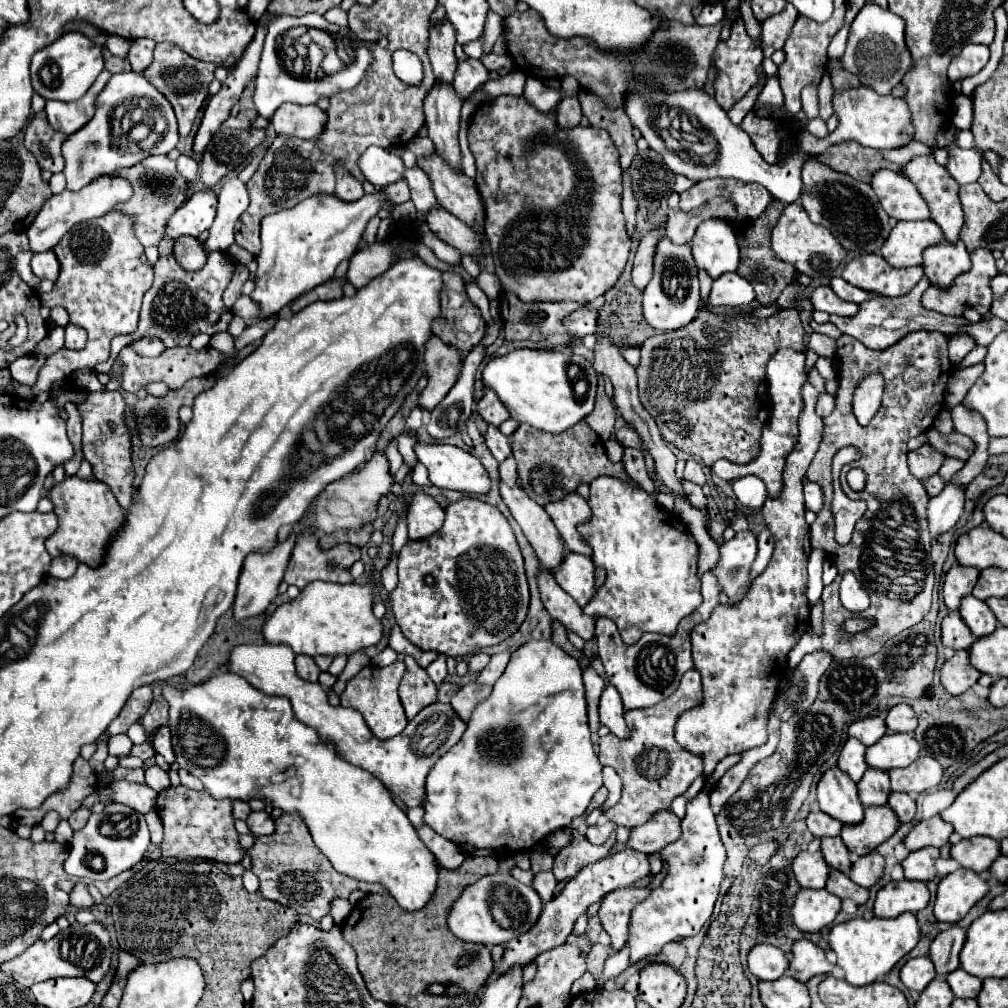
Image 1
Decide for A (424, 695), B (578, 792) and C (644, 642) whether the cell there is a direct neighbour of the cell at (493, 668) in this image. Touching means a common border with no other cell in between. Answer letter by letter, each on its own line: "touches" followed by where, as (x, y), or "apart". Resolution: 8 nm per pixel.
A: apart
B: touches (503, 671)
C: apart

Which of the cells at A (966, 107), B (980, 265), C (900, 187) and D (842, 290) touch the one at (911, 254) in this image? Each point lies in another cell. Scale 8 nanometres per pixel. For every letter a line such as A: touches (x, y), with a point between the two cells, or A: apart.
A: apart
B: apart
C: touches (911, 220)
D: apart

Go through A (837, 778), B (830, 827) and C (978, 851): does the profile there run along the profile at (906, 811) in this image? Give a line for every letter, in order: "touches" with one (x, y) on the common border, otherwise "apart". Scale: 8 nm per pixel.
A: apart
B: apart
C: apart

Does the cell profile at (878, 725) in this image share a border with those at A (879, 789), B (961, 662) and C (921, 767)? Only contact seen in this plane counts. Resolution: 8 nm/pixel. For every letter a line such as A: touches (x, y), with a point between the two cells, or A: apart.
A: apart
B: apart
C: apart

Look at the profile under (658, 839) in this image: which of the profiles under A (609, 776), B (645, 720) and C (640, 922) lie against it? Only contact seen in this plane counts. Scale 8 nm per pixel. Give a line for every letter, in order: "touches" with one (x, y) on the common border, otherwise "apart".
A: apart
B: touches (649, 816)
C: touches (673, 841)

